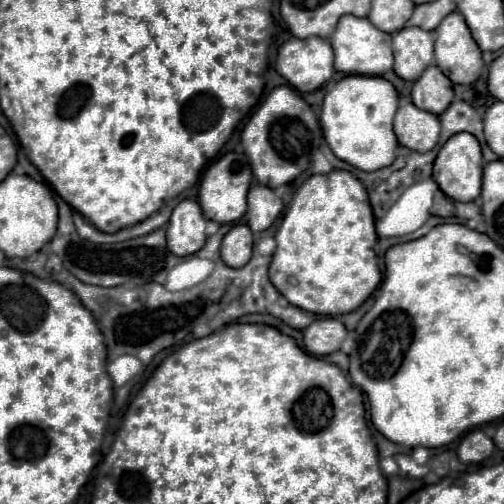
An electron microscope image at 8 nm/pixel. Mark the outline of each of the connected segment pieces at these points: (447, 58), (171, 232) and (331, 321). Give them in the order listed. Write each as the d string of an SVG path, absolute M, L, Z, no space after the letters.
M459 12L445 16L435 28L435 62L453 84L473 84L481 76L481 50Z
M195 200L179 202L167 226L167 248L175 256L191 256L203 248L205 238L205 218L199 204Z
M319 318L303 330L303 336L307 352L315 356L325 356L341 348L341 342L347 336L347 328L335 318Z

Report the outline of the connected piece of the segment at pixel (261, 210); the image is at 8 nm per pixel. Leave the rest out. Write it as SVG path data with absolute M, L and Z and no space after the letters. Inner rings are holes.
M259 184L251 186L249 196L247 196L247 206L249 208L247 208L245 218L251 232L267 230L283 210L281 198L277 198L271 188L259 186Z

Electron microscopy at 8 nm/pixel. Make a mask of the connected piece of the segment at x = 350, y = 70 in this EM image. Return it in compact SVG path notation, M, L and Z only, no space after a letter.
M343 16L337 24L337 30L331 38L331 46L335 50L335 70L345 74L363 74L363 76L381 76L393 68L391 54L391 34L375 28L369 18Z

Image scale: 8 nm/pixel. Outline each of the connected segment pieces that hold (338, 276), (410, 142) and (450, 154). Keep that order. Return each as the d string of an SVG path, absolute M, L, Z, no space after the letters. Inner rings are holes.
M333 170L329 174L315 174L307 178L293 196L289 212L285 212L275 240L277 250L269 266L271 282L293 306L301 310L321 316L339 316L353 312L381 283L381 270L377 264L377 254L373 250L377 234L369 196L365 186L347 170Z
M407 104L397 110L393 130L401 146L415 152L429 152L439 140L439 118L419 110L415 104Z
M455 134L451 136L445 146L439 150L435 166L433 166L433 178L439 184L439 188L457 202L471 202L481 194L481 172L483 172L483 156L481 146L477 138L471 138L471 134Z

